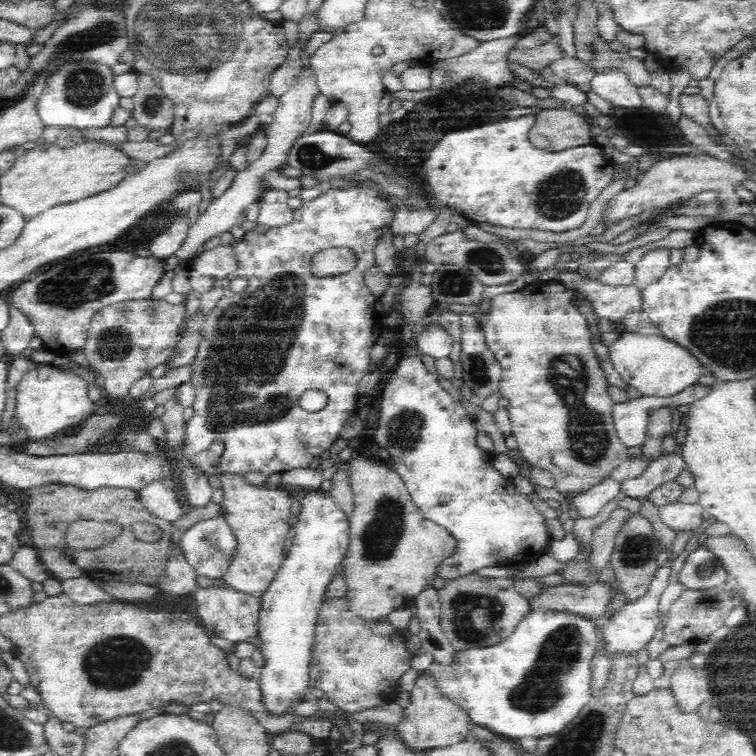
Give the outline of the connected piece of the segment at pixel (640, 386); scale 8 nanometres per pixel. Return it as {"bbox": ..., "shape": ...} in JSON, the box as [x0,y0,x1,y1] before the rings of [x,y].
{"bbox":[608,332,708,397],"shape":[[[634,332],[622,333],[608,346],[608,354],[620,378],[626,385],[636,388],[642,396],[668,397],[697,383],[703,372],[708,373],[687,350],[658,334],[644,336]]]}

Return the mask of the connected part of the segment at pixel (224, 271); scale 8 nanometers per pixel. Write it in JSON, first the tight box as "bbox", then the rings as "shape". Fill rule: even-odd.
{"bbox":[193,242,237,279],"shape":[[[212,242],[194,260],[193,268],[213,279],[226,279],[237,267],[234,249]]]}

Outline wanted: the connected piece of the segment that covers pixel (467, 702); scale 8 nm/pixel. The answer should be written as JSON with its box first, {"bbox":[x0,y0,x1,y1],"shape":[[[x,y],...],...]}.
{"bbox":[430,610,596,740],"shape":[[[530,610],[504,642],[488,648],[456,652],[456,666],[444,668],[434,661],[430,669],[438,675],[443,692],[468,711],[472,724],[488,728],[507,740],[538,740],[560,732],[593,700],[592,662],[595,644],[596,631],[590,618],[557,610]]]}

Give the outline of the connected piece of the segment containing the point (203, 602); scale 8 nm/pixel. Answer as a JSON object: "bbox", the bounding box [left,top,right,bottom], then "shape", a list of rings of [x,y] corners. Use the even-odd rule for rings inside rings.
{"bbox":[194,588,260,642],"shape":[[[204,588],[194,594],[195,612],[200,620],[200,626],[212,637],[222,637],[230,642],[244,642],[246,638],[257,633],[257,618],[260,600],[249,594],[238,592],[232,588]]]}

